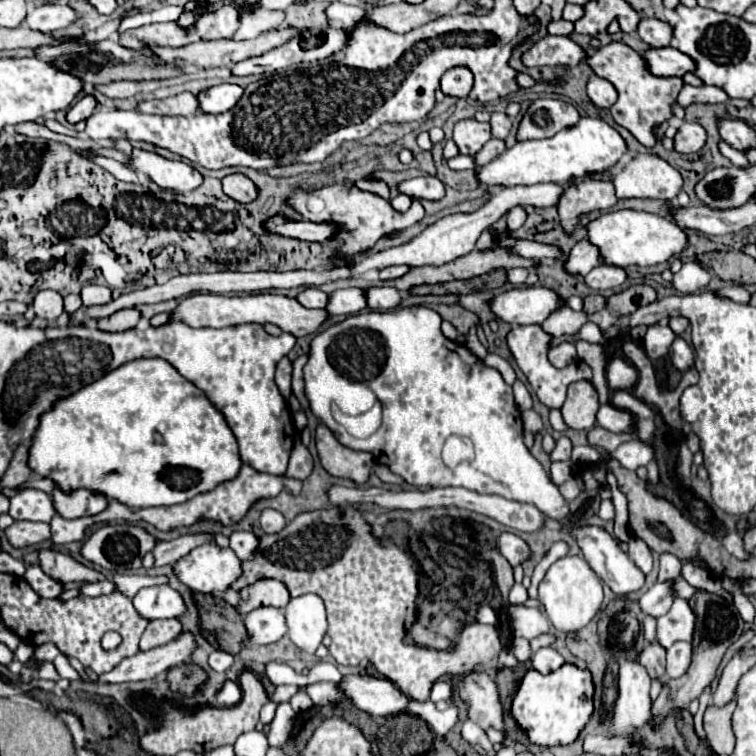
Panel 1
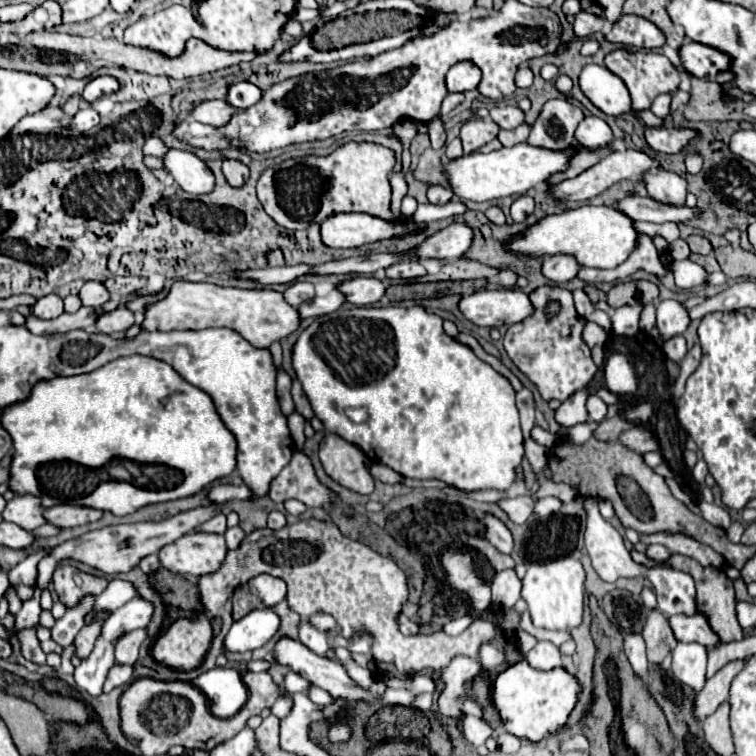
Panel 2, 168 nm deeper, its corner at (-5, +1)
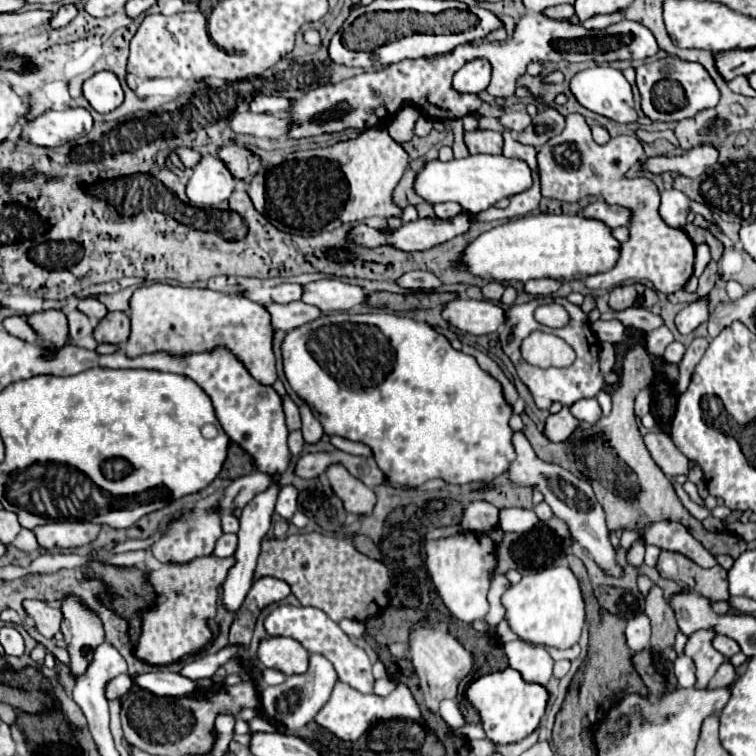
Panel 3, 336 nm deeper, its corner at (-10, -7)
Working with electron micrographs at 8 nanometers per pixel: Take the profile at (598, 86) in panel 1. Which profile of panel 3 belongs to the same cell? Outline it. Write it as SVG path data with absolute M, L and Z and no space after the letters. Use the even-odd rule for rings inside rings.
M590 67L584 69L580 73L576 73L570 79L570 91L572 95L578 99L578 103L594 113L600 113L608 119L614 119L618 123L634 123L638 119L636 111L634 111L634 101L632 101L632 89L630 83L626 81L626 77L622 75L620 69L612 69L612 67Z

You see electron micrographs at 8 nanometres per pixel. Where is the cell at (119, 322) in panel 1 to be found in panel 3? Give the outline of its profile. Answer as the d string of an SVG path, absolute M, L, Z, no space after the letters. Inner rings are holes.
M122 311L108 313L94 329L94 339L98 343L122 345L128 341L128 335L130 335L130 319Z

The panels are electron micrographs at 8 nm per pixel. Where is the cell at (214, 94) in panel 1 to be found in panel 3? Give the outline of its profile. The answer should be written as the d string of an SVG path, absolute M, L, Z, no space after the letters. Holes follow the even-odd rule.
M260 95L252 101L250 111L254 111L254 113L282 113L282 111L288 111L290 105L292 105L292 101L288 101L286 97Z

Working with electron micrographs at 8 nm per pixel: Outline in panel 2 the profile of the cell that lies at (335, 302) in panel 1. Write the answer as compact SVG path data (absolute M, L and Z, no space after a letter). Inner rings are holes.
M333 289L329 295L325 297L315 297L313 301L309 303L303 303L299 307L299 315L303 319L307 317L321 317L321 315L327 315L327 313L333 313L335 309L343 307L347 303L347 299L343 297L343 293L339 293L339 289Z

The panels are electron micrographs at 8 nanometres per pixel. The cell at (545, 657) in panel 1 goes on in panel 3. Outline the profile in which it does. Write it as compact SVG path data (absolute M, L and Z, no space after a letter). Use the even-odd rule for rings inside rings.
M516 639L504 643L504 653L508 653L508 665L516 669L524 677L524 681L536 685L546 685L550 681L554 659L548 655L544 647Z

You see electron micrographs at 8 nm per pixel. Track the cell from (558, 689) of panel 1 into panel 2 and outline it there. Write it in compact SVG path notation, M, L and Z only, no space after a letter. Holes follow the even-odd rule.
M519 661L505 669L493 687L493 705L501 713L503 725L509 733L523 737L527 741L541 741L565 729L571 711L575 709L581 693L581 683L563 667L551 671L531 669L527 661Z

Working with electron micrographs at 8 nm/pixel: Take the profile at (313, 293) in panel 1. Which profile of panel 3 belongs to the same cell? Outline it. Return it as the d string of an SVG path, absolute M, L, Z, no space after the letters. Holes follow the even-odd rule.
M280 283L276 287L272 287L272 299L276 303L290 303L290 301L298 301L302 295L302 287L294 285L294 283Z

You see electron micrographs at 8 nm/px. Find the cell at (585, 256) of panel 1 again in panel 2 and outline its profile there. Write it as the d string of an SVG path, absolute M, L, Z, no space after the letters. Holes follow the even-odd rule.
M555 255L555 257L545 257L543 259L543 269L541 273L555 281L555 283L567 283L571 279L577 277L581 265L575 261L575 257L567 257L567 255Z

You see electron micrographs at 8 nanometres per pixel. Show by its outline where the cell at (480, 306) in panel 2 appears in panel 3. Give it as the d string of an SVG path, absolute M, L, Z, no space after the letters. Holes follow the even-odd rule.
M454 299L442 307L442 319L464 333L488 335L504 323L504 309L492 301Z

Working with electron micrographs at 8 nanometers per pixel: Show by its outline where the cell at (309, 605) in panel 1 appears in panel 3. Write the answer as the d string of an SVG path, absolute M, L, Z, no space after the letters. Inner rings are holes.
M310 655L310 665L306 673L286 677L282 685L272 685L272 687L266 685L264 689L260 687L260 709L268 721L282 725L286 733L298 733L326 705L334 689L334 683L336 683L336 671L332 663L322 655Z

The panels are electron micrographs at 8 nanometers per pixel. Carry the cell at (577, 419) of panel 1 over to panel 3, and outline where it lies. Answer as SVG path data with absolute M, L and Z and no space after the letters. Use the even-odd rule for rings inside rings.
M562 407L562 411L558 411L556 415L548 415L542 433L550 441L566 441L578 427L580 427L578 419L574 419L568 407Z

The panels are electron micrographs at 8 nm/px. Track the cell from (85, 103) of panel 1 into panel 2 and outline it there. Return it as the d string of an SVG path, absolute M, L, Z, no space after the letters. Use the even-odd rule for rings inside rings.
M95 77L93 81L87 83L87 87L85 87L85 91L83 91L83 99L85 99L87 103L93 103L93 101L99 99L101 95L113 93L113 91L117 91L117 89L119 89L117 79L113 79L113 77Z

